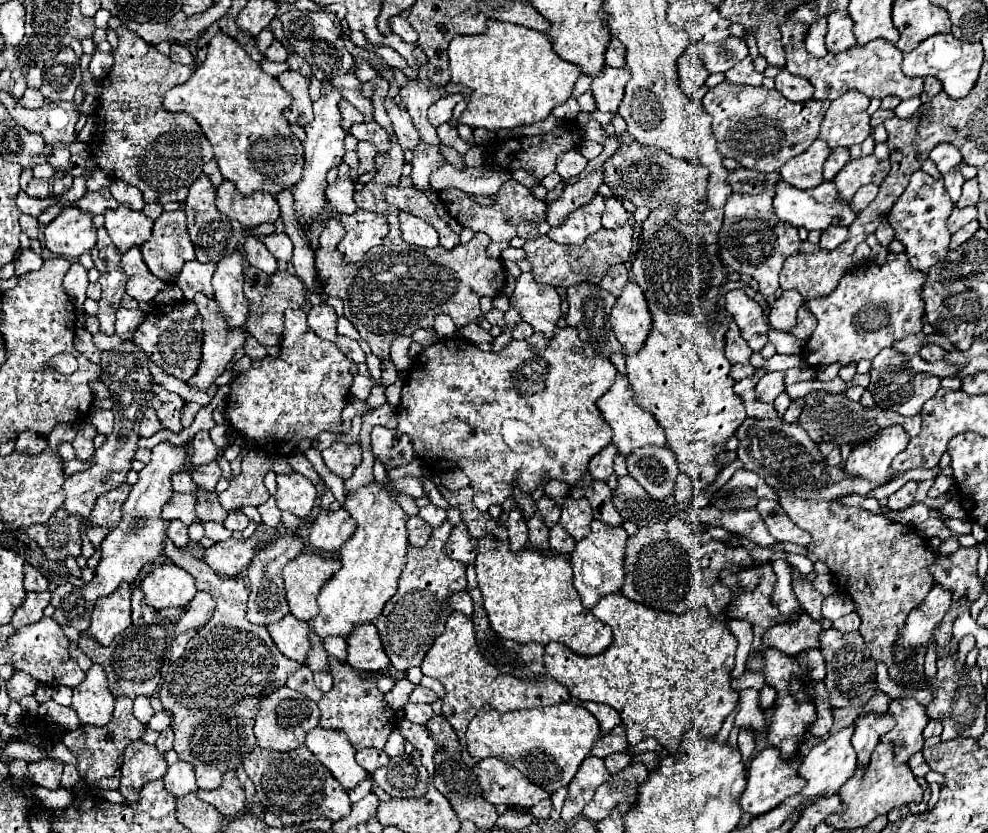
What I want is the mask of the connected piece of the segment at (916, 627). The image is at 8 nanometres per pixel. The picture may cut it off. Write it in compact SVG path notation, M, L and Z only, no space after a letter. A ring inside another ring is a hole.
M932 587L926 595L924 603L916 607L904 625L904 631L900 633L900 649L916 649L922 645L928 645L928 641L934 635L934 629L942 623L944 615L948 613L948 607L952 605L952 593L944 591L944 587Z

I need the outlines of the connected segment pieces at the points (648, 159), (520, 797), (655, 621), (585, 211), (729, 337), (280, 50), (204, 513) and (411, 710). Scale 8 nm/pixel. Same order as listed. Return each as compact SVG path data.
M638 141L634 143L622 143L616 153L606 159L604 163L604 183L612 189L614 197L622 197L632 201L634 205L644 205L644 207L662 207L662 205L694 205L700 199L688 199L686 193L686 185L694 181L694 169L696 165L686 163L684 159L674 159L670 155L666 155L664 151L656 149L656 147L646 147Z
M488 757L480 761L474 773L478 775L484 799L488 799L492 805L504 803L508 807L530 809L538 801L550 799L550 793L530 783L516 767L504 763L498 757Z
M620 593L602 597L592 607L592 613L612 627L612 645L600 655L580 657L562 643L548 643L544 647L544 665L554 681L566 685L570 695L580 701L606 703L614 707L626 727L626 739L630 745L636 745L644 737L654 737L668 753L676 753L684 731L696 729L704 737L714 737L720 731L724 719L738 703L738 691L730 685L736 637L730 633L726 623L712 619L704 607L692 609L684 615L670 615L638 605Z
M596 195L590 203L584 207L572 211L568 219L560 227L552 227L548 231L548 237L556 243L570 243L570 245L582 245L584 239L592 233L596 233L600 225L600 215L604 213L604 197Z
M730 319L728 331L726 331L726 357L730 359L732 365L736 365L736 363L738 365L750 365L750 355L752 355L752 349L744 343L740 329Z
M274 39L274 41L272 41L272 45L270 45L270 47L268 47L268 51L266 51L266 59L276 61L276 63L284 63L284 61L286 61L286 57L288 57L288 53L286 53L284 45L282 45L278 39Z
M198 489L198 503L196 503L196 515L200 521L216 521L216 523L224 523L228 511L220 505L218 501L218 493L216 491L204 491Z
M406 703L402 711L404 711L404 715L406 715L408 721L420 723L420 725L424 725L434 715L432 707L426 705L426 703Z

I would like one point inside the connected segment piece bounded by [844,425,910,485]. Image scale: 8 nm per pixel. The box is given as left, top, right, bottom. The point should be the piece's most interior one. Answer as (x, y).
(871, 461)

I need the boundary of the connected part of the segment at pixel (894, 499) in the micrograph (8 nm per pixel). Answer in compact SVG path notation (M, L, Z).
M908 481L904 487L900 487L894 495L888 497L888 507L890 509L906 509L914 503L914 495L918 491L918 485L922 481Z

